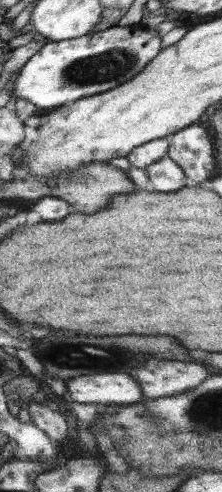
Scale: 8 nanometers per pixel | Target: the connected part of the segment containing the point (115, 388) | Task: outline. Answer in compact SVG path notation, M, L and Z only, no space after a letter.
M103 372L98 374L84 374L66 381L67 390L62 398L68 403L81 402L82 404L131 405L145 401L136 377L124 372Z

